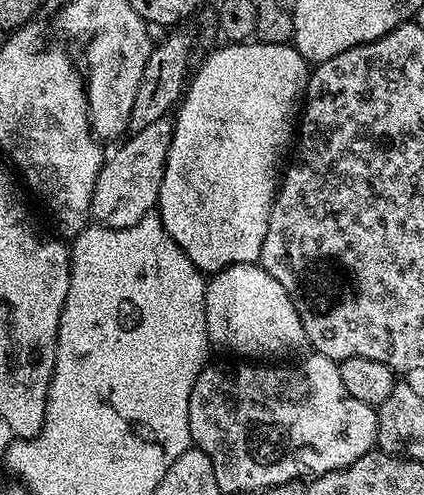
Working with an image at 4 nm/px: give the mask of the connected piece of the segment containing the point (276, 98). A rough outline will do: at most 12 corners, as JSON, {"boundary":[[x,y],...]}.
{"boundary":[[221,45],[176,104],[155,208],[203,273],[257,263],[304,86]]}

